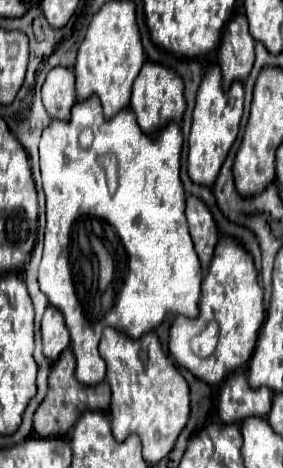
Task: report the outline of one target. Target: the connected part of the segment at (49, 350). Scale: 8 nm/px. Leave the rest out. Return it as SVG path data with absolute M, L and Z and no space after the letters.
M47 307L41 323L43 353L47 359L57 361L59 355L69 347L69 331L65 327L63 315L55 307Z

